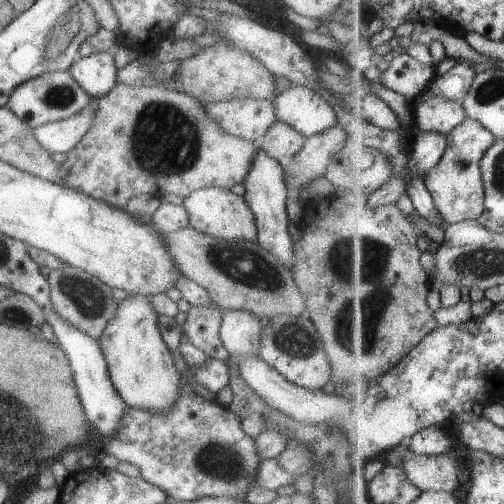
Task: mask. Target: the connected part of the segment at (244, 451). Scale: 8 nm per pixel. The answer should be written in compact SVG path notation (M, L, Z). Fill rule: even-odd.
M181 392L165 414L125 408L117 434L105 439L103 453L135 466L139 470L139 478L159 488L170 501L189 502L205 497L243 500L248 490L256 486L255 470L261 462L254 439L245 435L240 427L241 421L227 406L195 395Z

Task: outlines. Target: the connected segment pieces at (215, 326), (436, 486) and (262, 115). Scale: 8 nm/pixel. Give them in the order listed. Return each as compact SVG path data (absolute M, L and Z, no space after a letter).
M215 304L190 306L186 312L186 320L183 322L183 334L186 341L201 350L208 358L225 363L229 355L218 336L221 316L222 309Z
M452 453L442 456L414 455L400 467L422 492L443 490L452 493L460 486L461 464Z
M264 99L207 102L203 108L224 132L253 142L258 142L276 122L272 102Z

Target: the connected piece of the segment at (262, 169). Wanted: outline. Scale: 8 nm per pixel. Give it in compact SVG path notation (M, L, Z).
M259 149L257 156L253 158L253 162L249 166L249 172L243 178L245 194L242 198L251 210L251 214L253 214L256 230L255 243L269 252L271 256L275 256L275 260L281 262L285 266L285 270L291 270L293 252L291 252L291 239L287 233L288 218L285 210L285 201L288 194L283 182L282 168L283 163L278 163L273 158L269 158L263 150Z

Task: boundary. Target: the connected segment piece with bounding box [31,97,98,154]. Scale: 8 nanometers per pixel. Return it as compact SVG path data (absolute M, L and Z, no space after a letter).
M91 97L91 102L85 108L81 108L81 112L77 112L75 116L32 128L33 138L49 154L66 154L75 148L83 134L93 126L97 108L98 100Z

